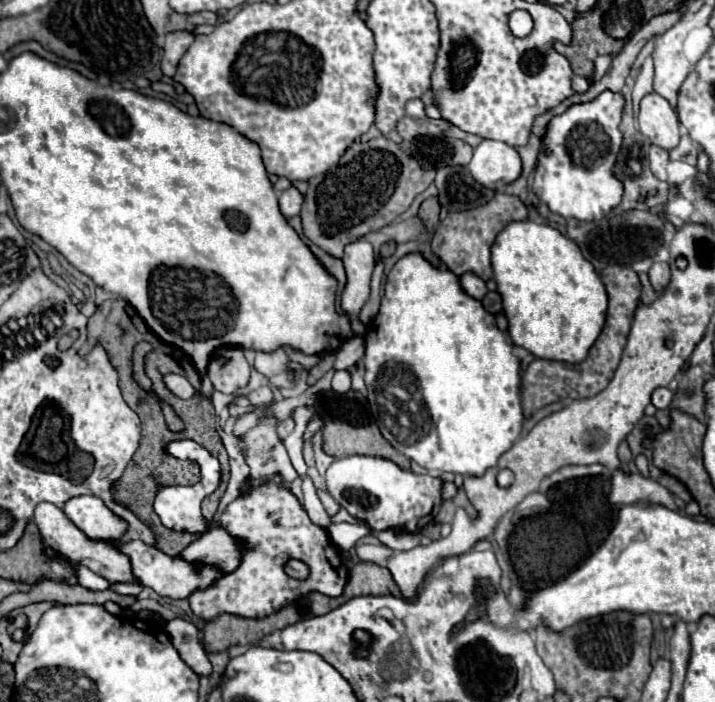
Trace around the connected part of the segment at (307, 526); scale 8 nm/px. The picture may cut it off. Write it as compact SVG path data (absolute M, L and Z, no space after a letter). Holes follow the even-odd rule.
M273 479L265 485L257 485L247 497L235 499L221 515L223 527L245 541L245 555L241 567L233 573L223 575L213 587L205 591L195 591L189 597L191 609L195 615L211 621L225 613L263 619L277 613L283 607L293 605L299 597L307 593L323 593L327 597L339 597L347 583L347 565L339 549L329 541L327 531L311 523L295 495L281 487L279 479ZM287 557L301 559L309 563L309 579L291 579L283 571Z

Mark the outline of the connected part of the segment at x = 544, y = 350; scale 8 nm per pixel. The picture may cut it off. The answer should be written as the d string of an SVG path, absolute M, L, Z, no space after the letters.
M513 221L495 239L491 247L491 263L497 281L497 291L503 299L503 311L509 321L509 337L515 345L527 349L539 359L581 363L605 327L607 291L595 273L593 265L581 255L575 241L561 235L547 223Z

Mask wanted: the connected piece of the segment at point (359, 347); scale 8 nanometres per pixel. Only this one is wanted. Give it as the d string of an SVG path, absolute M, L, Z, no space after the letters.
M353 337L345 343L345 347L341 347L337 351L337 359L333 365L333 371L343 371L343 369L351 369L361 357L365 355L365 341L363 337Z

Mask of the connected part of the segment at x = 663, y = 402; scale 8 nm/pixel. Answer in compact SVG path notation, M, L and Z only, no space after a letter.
M657 387L657 389L651 393L651 403L653 403L657 409L667 409L669 403L671 403L671 391L665 389L665 387Z

